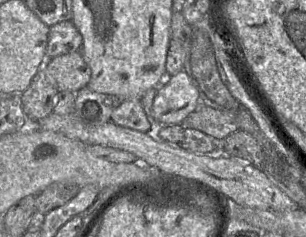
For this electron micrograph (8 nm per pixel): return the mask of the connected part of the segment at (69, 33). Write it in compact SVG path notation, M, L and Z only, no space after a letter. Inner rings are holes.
M71 20L51 26L46 53L40 65L40 70L46 71L48 62L56 56L80 51L82 44L82 35Z

